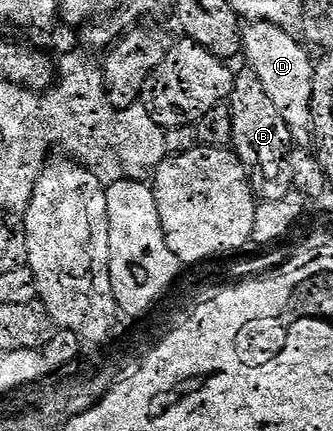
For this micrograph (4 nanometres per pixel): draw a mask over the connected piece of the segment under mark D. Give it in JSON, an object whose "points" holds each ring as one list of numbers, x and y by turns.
{"points":[[267,20,251,23,242,34,242,51,245,63,253,68,264,82,264,90,280,110,280,118,288,122,291,137,298,138,312,128,312,105,314,103,315,61,310,61,306,48,289,31,272,25]]}

